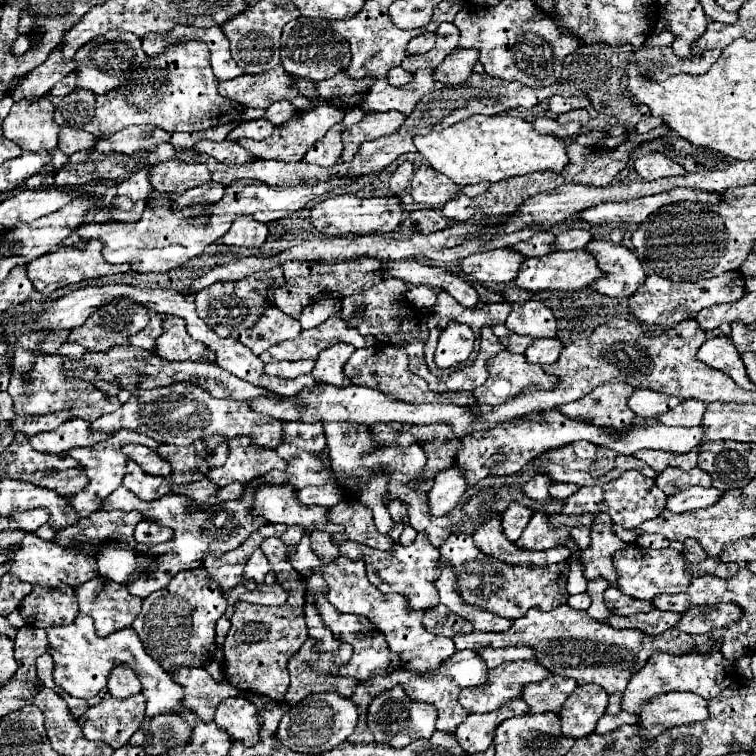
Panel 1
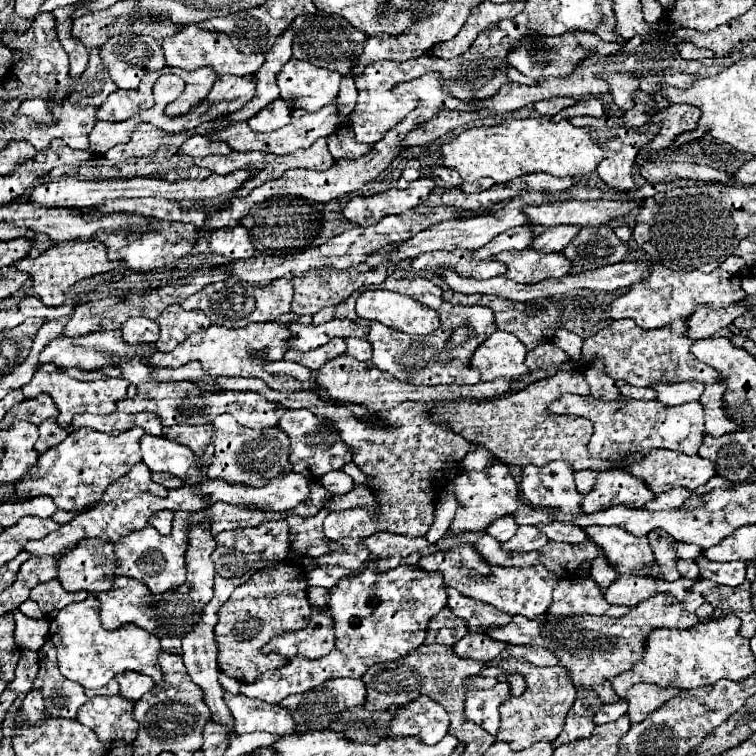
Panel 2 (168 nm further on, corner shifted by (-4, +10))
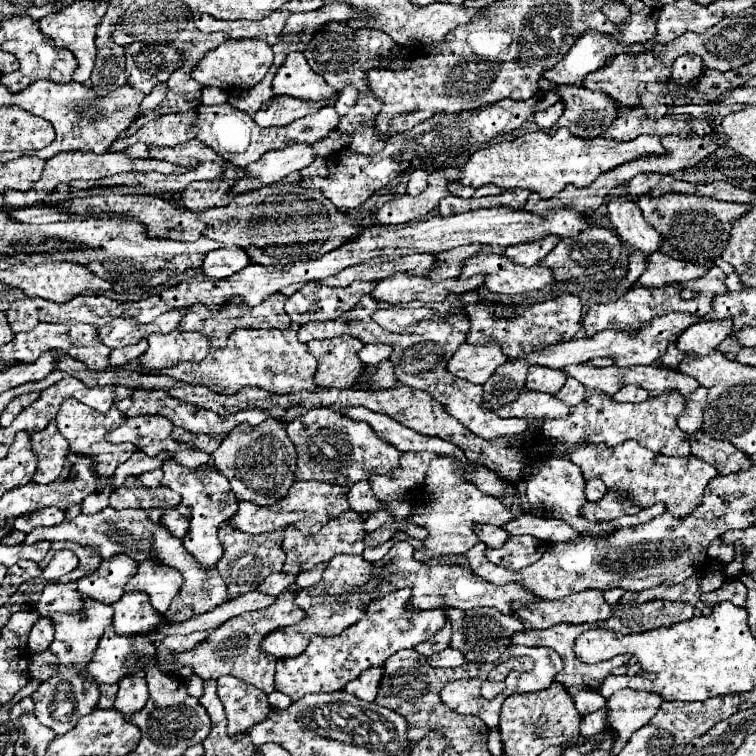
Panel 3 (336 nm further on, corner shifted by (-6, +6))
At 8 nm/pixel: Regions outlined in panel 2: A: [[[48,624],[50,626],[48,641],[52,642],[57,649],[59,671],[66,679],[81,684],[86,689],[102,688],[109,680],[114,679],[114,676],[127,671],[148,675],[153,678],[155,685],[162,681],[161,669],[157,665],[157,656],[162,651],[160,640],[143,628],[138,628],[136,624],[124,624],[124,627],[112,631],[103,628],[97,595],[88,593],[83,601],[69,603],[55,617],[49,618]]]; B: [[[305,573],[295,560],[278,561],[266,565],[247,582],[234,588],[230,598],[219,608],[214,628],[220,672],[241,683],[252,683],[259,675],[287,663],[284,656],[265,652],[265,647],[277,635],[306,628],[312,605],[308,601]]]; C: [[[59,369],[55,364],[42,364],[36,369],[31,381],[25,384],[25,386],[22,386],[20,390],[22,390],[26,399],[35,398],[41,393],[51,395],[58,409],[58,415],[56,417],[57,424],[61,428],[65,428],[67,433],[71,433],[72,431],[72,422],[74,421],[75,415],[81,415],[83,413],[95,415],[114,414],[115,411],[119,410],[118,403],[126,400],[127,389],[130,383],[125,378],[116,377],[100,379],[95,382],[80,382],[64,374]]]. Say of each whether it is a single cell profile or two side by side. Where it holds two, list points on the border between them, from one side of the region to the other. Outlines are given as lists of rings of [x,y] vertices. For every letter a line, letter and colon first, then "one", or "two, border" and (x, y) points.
A: one
B: one
C: one

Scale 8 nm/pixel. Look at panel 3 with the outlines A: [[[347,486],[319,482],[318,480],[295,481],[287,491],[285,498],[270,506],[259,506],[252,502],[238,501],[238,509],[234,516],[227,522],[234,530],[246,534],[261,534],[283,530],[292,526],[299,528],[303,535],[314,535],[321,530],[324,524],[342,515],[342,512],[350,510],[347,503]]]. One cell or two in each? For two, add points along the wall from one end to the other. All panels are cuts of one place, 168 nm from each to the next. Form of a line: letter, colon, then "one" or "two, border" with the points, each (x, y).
A: one

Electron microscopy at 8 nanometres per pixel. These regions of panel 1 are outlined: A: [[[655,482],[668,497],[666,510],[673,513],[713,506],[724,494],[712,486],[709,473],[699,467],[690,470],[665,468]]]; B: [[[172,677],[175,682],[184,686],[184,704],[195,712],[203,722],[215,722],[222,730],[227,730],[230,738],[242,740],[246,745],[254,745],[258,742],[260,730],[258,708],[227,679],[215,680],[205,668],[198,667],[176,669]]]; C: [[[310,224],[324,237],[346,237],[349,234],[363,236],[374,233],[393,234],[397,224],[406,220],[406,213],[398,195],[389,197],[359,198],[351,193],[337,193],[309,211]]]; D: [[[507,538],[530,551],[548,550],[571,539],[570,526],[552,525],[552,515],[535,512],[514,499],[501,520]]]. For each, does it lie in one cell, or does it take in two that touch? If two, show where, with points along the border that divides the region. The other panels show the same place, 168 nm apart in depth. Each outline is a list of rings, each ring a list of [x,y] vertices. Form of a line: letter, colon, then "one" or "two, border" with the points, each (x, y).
A: two, border (711, 486), (693, 485), (667, 496)
B: two, border (241, 694), (226, 697), (213, 712), (213, 720)
C: one
D: two, border (534, 513), (529, 518), (528, 524), (516, 541)

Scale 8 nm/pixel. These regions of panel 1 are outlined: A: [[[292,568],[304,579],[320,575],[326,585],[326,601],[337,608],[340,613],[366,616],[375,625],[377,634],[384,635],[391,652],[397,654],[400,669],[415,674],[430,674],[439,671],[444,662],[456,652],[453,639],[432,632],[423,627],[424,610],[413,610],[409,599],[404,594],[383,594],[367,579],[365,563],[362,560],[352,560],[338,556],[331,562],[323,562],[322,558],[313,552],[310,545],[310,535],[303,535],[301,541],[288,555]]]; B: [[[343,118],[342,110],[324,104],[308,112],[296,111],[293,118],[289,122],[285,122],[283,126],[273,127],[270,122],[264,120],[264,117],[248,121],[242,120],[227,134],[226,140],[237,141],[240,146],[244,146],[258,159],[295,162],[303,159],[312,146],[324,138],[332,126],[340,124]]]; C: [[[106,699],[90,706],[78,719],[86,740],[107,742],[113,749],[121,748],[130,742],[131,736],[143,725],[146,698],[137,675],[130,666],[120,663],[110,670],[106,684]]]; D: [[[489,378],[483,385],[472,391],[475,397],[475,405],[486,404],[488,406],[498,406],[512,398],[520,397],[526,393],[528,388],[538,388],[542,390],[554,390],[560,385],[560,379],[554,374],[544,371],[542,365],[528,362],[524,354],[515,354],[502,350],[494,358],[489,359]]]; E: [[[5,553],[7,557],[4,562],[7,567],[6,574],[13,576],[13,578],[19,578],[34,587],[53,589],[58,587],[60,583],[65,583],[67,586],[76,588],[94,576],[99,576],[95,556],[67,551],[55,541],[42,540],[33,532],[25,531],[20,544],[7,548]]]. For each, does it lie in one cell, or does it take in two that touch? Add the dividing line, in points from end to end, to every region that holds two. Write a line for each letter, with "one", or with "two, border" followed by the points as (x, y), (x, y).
A: one
B: two, border (274, 127), (267, 137), (260, 139), (240, 137), (235, 140)
C: two, border (141, 693), (139, 692), (122, 699), (107, 696)
D: one
E: one

